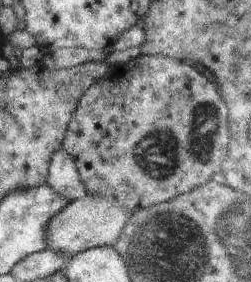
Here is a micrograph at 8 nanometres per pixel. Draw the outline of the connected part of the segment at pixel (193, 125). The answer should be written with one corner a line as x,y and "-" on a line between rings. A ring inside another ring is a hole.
144,54
112,66
105,77
85,91
69,121
61,146
73,159
89,195
109,201
115,198
119,208
133,212
173,200
213,181
213,174
225,163
229,144
229,111
208,76
198,72
192,64
-
92,133
103,142
101,148
91,148

